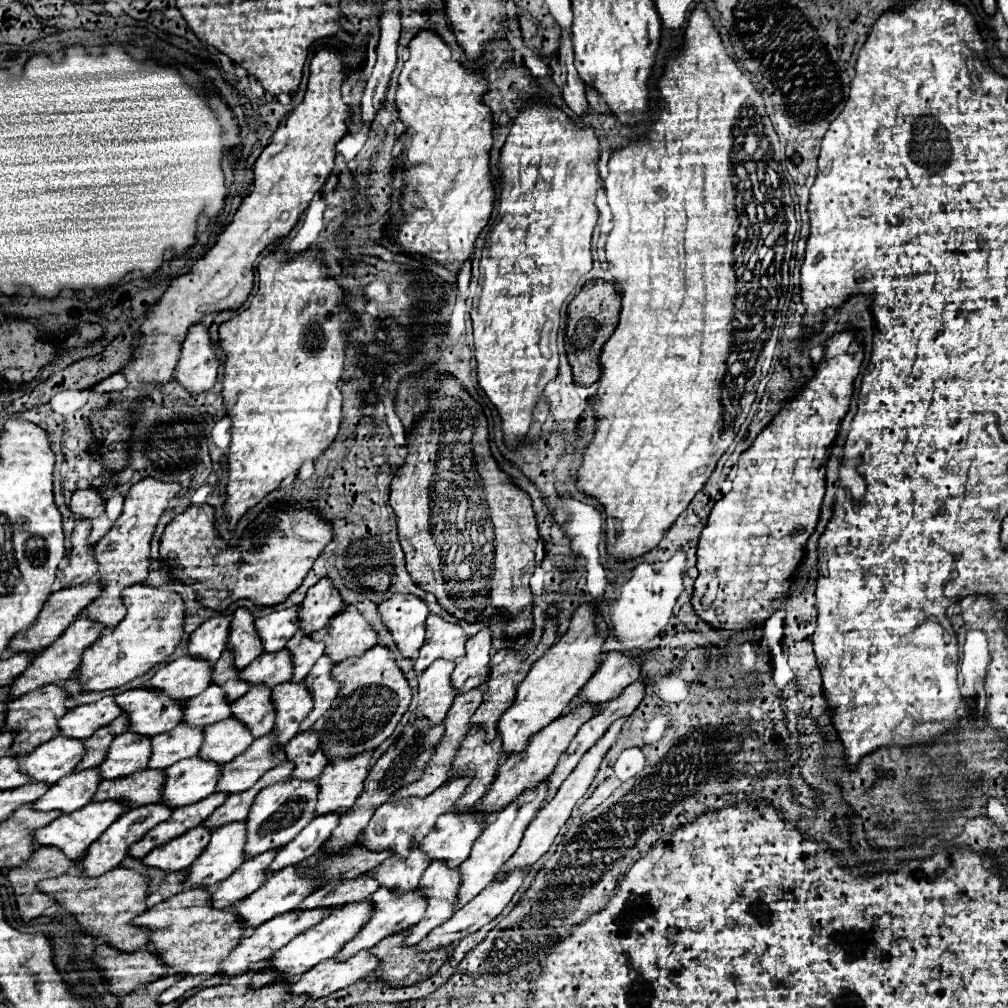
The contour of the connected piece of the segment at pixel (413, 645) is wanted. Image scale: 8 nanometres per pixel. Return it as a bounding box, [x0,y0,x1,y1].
[379,594,429,658]

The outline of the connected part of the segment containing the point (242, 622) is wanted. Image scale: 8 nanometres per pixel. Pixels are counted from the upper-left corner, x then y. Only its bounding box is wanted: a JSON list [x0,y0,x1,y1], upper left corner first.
[227,608,261,668]

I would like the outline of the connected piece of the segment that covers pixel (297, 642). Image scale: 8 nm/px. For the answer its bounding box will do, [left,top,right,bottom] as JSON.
[285,630,325,682]

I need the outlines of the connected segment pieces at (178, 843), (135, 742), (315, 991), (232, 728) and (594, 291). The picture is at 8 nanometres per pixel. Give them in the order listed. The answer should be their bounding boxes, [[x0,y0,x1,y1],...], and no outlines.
[[145,824,211,872],[99,732,151,778],[291,950,381,1000],[199,716,253,764],[565,280,621,386]]

